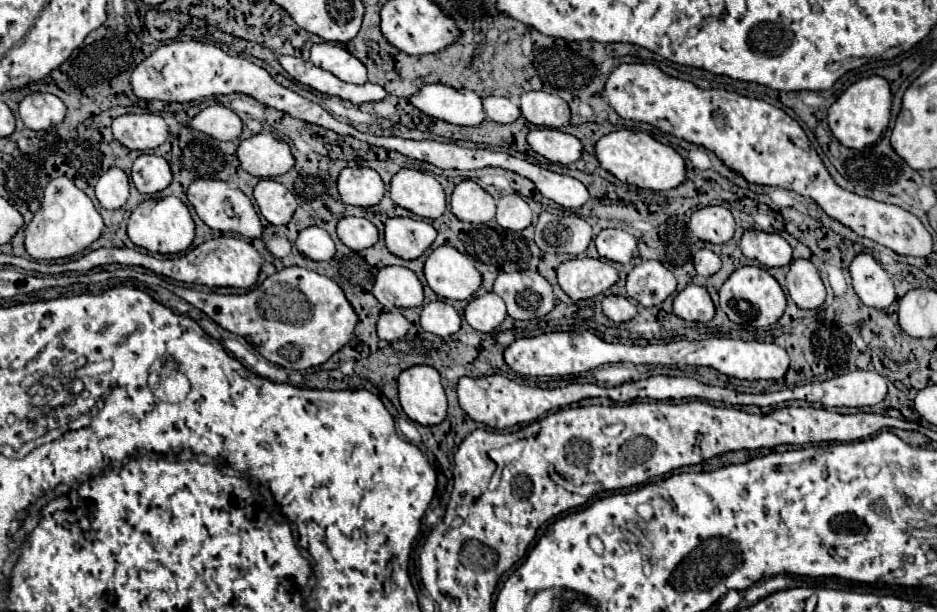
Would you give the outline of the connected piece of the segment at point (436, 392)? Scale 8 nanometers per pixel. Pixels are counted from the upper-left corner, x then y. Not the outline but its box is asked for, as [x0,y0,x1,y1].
[397,366,447,426]

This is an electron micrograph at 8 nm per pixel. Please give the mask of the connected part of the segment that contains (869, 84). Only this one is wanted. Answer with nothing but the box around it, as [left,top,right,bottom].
[827,76,893,150]

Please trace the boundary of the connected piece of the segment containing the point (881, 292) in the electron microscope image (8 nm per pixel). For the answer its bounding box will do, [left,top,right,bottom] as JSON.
[849,252,895,308]

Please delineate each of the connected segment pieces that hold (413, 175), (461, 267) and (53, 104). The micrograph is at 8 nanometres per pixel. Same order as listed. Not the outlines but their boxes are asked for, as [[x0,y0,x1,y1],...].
[[389,170,445,220],[425,246,481,300],[19,94,65,130]]

